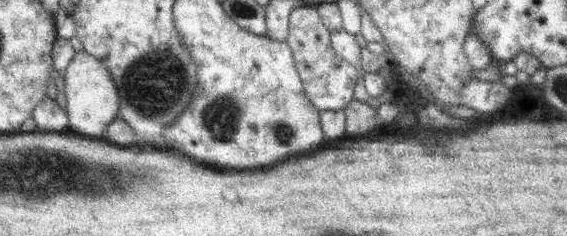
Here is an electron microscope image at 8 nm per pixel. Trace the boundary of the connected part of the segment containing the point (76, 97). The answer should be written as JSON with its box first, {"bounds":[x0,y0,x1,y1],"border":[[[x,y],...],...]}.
{"bounds":[63,51,119,138],"border":[[[79,51],[72,56],[65,67],[63,80],[66,100],[64,111],[69,128],[91,138],[103,136],[107,125],[118,117],[119,110],[119,94],[107,68],[101,64],[101,60],[95,60],[89,54]]]}

